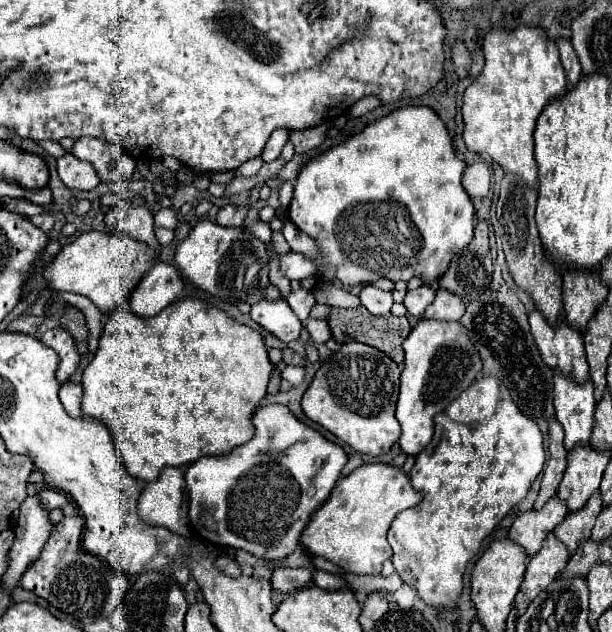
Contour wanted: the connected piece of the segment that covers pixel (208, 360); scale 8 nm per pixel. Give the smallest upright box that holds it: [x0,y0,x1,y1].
[81,298,273,482]

